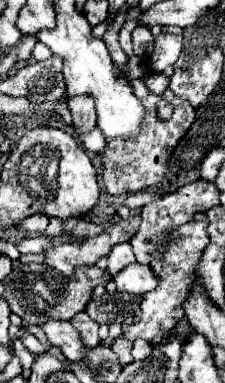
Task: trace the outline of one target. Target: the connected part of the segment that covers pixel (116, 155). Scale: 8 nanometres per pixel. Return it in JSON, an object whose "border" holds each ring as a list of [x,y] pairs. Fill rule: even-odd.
{"border":[[[135,79],[131,81],[131,89],[137,95],[137,99],[143,103],[145,107],[145,117],[143,117],[143,127],[139,131],[139,135],[135,135],[135,139],[113,139],[107,141],[105,149],[99,153],[101,161],[103,161],[103,183],[107,187],[107,193],[111,195],[123,195],[123,193],[137,193],[137,191],[145,191],[155,187],[167,173],[169,173],[169,157],[173,153],[173,149],[177,147],[177,143],[185,137],[185,133],[191,129],[193,121],[195,121],[195,109],[185,101],[173,95],[171,89],[167,89],[163,95],[155,95],[147,89],[143,79]],[[161,99],[167,99],[169,103],[173,103],[175,111],[173,117],[169,121],[159,121],[157,119],[157,103]]]}

